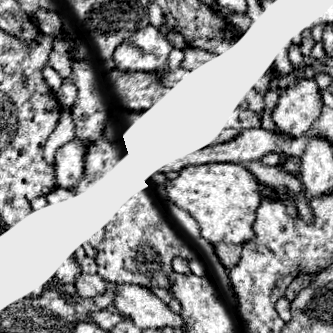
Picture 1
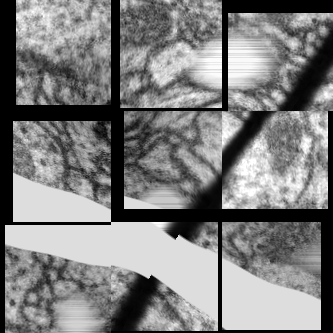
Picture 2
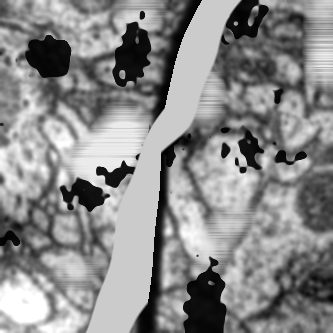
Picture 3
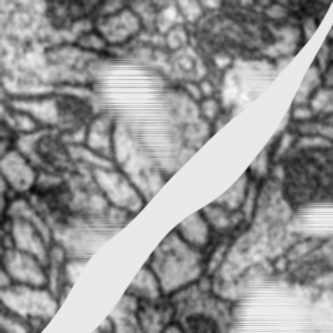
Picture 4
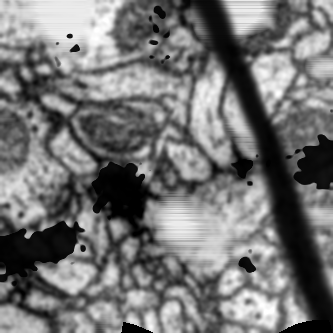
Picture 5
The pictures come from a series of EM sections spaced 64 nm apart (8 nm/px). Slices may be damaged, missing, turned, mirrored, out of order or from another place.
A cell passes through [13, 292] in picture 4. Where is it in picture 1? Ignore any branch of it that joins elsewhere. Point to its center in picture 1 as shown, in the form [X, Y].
[146, 309]

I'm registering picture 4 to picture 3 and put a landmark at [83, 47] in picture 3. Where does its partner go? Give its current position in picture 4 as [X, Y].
[35, 88]

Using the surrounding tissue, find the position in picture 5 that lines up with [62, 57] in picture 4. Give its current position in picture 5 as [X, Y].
[135, 72]

